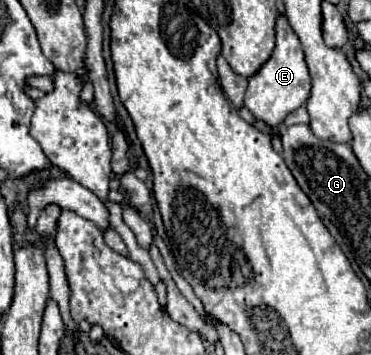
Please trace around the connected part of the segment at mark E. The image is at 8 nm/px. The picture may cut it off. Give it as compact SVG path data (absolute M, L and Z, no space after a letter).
M279 16L275 24L273 54L265 62L265 66L261 66L261 70L249 78L249 88L245 94L245 108L249 108L257 116L257 120L263 120L269 126L279 126L287 114L291 114L293 110L297 110L299 106L307 102L309 92L311 92L311 78L309 78L305 58L303 58L301 42L297 34L293 34L287 18Z

